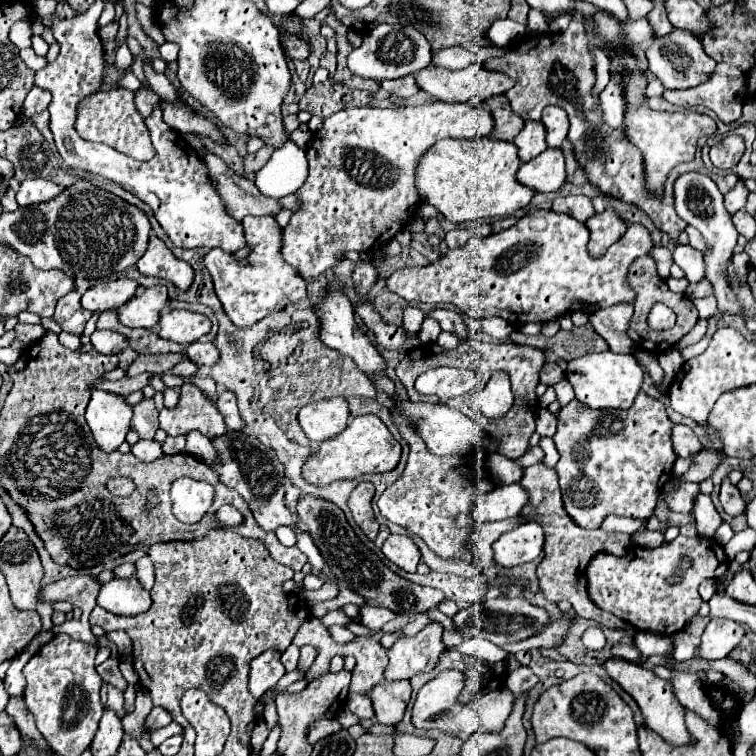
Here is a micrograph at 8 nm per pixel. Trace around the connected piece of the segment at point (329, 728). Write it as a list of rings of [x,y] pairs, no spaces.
[[[324,718],[320,720],[320,722],[316,722],[316,724],[310,728],[310,732],[308,732],[308,742],[316,744],[318,740],[322,740],[322,738],[326,738],[326,736],[336,734],[340,728],[342,728],[342,726],[338,724],[336,718]]]

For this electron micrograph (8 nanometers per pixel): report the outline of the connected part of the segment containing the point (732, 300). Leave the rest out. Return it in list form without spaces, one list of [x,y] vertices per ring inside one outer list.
[[[688,172],[688,174],[682,174],[676,180],[674,194],[676,194],[676,212],[678,212],[678,216],[684,222],[688,222],[690,226],[694,226],[702,234],[702,238],[706,242],[706,252],[704,252],[706,278],[712,282],[714,296],[718,298],[718,312],[722,312],[722,314],[740,314],[742,308],[736,302],[736,296],[732,294],[730,284],[728,284],[728,276],[726,276],[730,258],[734,254],[738,232],[736,232],[734,224],[732,224],[732,216],[728,216],[730,212],[724,208],[722,192],[718,190],[716,182],[710,176]]]

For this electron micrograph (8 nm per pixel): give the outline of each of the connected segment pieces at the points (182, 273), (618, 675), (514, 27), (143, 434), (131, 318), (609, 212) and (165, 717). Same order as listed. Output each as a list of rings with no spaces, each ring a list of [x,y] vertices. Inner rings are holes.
[[[150,236],[150,244],[146,254],[138,260],[136,268],[146,276],[160,276],[172,284],[176,284],[180,290],[186,290],[194,280],[194,270],[190,264],[184,264],[184,260],[178,260],[166,244],[158,236]]]
[[[622,658],[606,660],[604,668],[606,668],[608,676],[612,680],[616,680],[638,702],[642,716],[644,716],[644,722],[650,730],[654,730],[656,734],[660,734],[664,740],[668,740],[672,744],[688,744],[688,740],[692,740],[690,734],[688,734],[688,728],[684,724],[684,708],[676,700],[670,682],[658,678],[652,670],[644,668],[642,664],[628,662],[628,660],[622,660]]]
[[[508,18],[504,20],[496,20],[490,30],[488,30],[488,38],[496,44],[496,46],[512,46],[516,44],[526,32],[526,26],[512,22]]]
[[[142,400],[134,406],[132,430],[136,430],[138,436],[144,440],[154,438],[158,430],[158,410],[154,408],[154,400]]]
[[[152,286],[138,292],[124,308],[118,308],[118,318],[130,328],[152,328],[160,320],[162,308],[168,304],[168,288]]]
[[[606,206],[604,212],[594,214],[586,220],[590,228],[590,252],[592,256],[600,256],[606,252],[610,244],[614,244],[626,230],[624,218],[614,210],[614,206]]]
[[[154,706],[154,708],[150,710],[150,714],[146,716],[146,732],[164,728],[164,726],[168,726],[170,722],[172,722],[172,714],[170,714],[166,708]]]

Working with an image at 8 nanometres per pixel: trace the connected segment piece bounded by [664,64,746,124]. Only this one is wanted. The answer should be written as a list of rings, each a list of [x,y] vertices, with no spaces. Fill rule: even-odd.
[[[718,64],[708,82],[680,92],[666,90],[664,98],[682,110],[708,108],[724,124],[732,124],[740,118],[746,100],[746,76],[738,68]]]

